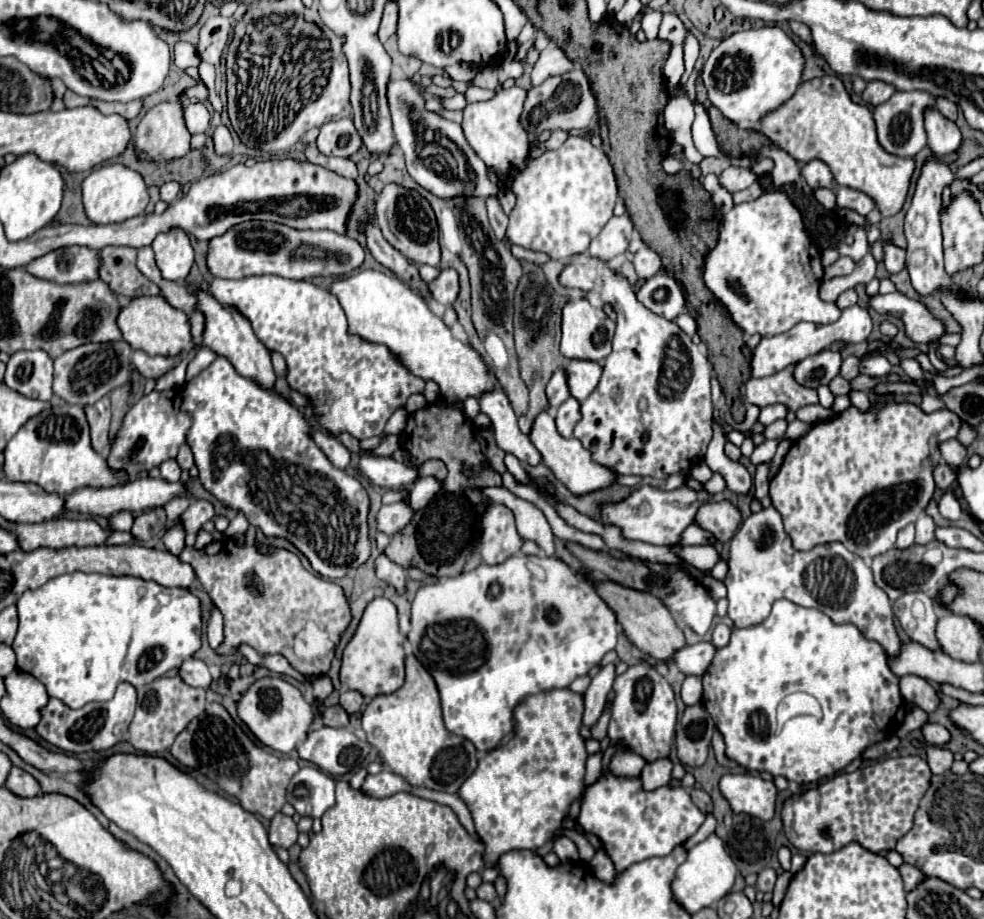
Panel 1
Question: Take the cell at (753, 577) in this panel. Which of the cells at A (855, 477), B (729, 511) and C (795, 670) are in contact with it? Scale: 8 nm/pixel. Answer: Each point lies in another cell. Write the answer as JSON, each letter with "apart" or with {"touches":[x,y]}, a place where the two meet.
{"A":{"touches":[817,544]},"B":{"touches":[736,530]},"C":{"touches":[824,614]}}

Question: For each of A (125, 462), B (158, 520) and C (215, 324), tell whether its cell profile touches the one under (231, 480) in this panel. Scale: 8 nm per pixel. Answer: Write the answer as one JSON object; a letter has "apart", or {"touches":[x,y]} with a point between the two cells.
{"A":{"touches":[185,413]},"B":"apart","C":{"touches":[243,374]}}

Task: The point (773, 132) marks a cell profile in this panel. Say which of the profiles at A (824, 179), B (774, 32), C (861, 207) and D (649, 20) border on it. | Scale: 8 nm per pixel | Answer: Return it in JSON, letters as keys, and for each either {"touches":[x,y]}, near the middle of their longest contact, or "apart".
{"A":{"touches":[826,164]},"B":{"touches":[778,106]},"C":{"touches":[859,190]},"D":"apart"}

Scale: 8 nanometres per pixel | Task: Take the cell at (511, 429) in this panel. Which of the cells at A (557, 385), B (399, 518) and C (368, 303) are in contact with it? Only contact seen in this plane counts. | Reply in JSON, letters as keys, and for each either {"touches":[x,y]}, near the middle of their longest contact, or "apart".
{"A":"apart","B":"apart","C":{"touches":[486,391]}}

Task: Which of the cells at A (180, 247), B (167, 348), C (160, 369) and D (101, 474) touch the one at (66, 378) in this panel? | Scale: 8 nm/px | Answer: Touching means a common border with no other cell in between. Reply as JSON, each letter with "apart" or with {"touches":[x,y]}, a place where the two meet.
{"A":"apart","B":{"touches":[128,343]},"C":{"touches":[131,361]},"D":{"touches":[70,403]}}

